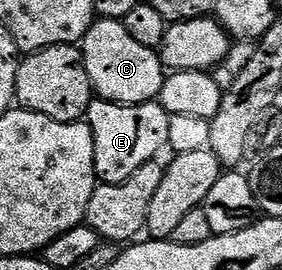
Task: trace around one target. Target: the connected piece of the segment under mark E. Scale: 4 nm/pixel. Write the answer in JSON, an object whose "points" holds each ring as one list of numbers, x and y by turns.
{"points":[[92,99,91,105,87,107,87,115,85,123,91,128,93,134,93,150,95,151,95,174,102,183,116,184,117,182,125,182,125,178,129,178,129,174,133,174,133,170,138,170,140,166,145,166,145,162,156,159,160,154,159,151,164,151,167,148,167,139,169,138,169,122,171,116,163,109,163,105,158,102,149,104,110,104,108,100]]}

